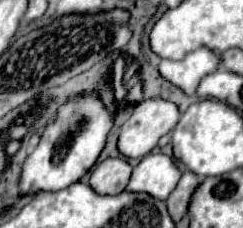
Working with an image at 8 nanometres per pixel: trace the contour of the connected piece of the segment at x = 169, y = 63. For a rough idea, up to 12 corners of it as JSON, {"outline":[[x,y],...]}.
{"outline":[[198,48],[182,60],[162,60],[158,72],[196,94],[220,66],[220,52]]}

